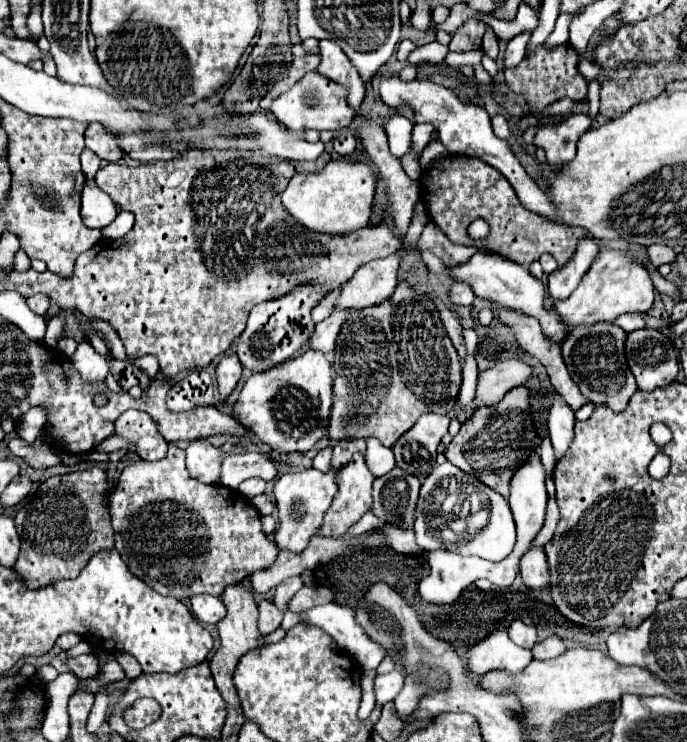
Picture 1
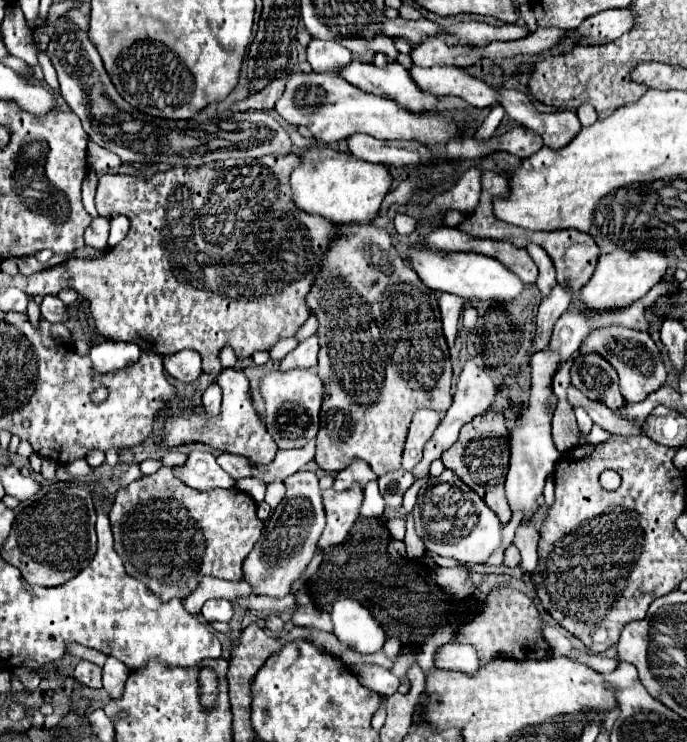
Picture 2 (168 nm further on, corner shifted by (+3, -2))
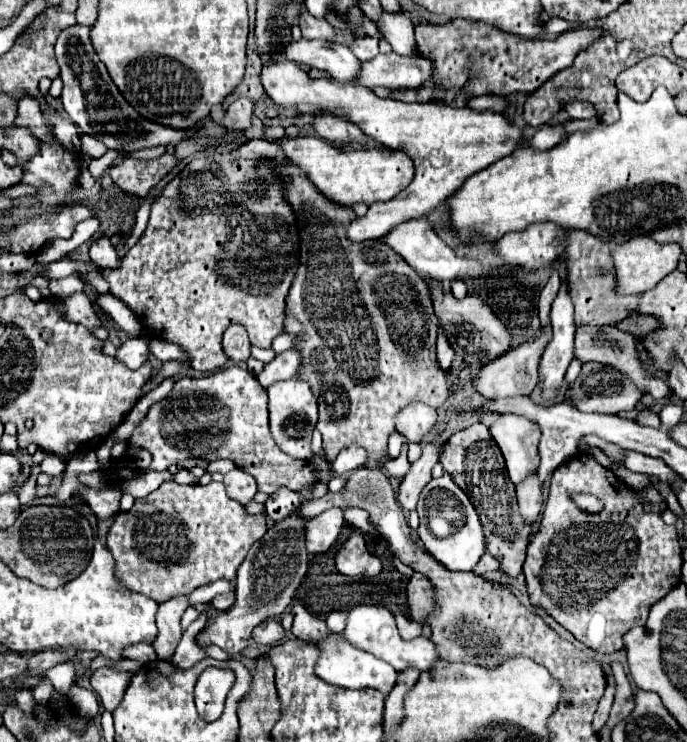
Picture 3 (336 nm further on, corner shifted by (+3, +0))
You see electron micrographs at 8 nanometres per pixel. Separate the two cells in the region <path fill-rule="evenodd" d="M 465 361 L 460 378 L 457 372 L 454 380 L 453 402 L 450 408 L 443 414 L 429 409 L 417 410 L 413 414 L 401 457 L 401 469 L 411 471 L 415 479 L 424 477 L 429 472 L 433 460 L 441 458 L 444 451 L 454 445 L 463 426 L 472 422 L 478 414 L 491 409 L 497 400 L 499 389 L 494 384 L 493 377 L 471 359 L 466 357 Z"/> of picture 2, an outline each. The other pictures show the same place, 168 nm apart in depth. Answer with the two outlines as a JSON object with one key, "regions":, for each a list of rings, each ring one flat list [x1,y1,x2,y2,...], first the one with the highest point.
{"regions":[[[465,358,466,364,460,372,460,378,457,376,454,380,454,393,453,402,450,408,443,412,441,417,441,423,438,429,435,429,434,435,430,437,423,451,423,458,420,463,411,471,411,475,415,479,421,479,424,477,430,468,433,460,441,458,441,455,445,450,451,448,456,440,458,440,460,429,463,428,469,422,472,422,478,414,487,412,494,405,495,400,499,395,499,389,496,384,494,384,493,377,489,375,485,369,478,367,474,361,469,358]],[[429,409,417,410,413,414,401,457,401,469,413,471,422,461,425,444,438,429,441,417,441,413]]]}

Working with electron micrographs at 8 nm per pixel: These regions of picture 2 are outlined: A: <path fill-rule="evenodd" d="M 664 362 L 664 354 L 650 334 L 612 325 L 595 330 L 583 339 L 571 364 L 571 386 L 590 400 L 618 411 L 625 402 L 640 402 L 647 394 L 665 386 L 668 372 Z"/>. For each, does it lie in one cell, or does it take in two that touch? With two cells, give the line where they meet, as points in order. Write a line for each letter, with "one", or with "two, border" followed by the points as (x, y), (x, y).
A: two, border (579, 352), (596, 351), (613, 367), (617, 373), (620, 392), (625, 401)

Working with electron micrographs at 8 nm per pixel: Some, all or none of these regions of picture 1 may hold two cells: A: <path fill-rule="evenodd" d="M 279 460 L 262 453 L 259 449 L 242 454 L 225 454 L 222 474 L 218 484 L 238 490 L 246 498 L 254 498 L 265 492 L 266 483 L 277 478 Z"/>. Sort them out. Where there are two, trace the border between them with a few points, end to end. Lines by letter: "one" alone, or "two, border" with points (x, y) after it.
A: two, border (266, 482), (257, 477), (248, 477), (237, 487), (238, 489)

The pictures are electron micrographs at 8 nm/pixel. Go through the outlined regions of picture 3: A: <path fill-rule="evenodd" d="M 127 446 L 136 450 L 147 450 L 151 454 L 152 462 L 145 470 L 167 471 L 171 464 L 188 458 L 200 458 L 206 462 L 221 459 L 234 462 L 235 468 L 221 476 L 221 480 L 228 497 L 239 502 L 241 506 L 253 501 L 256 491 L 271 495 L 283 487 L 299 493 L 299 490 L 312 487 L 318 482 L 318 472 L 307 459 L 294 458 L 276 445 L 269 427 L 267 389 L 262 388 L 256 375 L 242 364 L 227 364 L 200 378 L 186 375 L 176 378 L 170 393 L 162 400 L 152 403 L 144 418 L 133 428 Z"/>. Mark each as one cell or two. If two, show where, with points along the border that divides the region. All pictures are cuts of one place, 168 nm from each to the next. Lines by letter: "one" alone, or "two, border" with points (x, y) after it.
A: two, border (235, 468), (239, 467), (248, 473), (255, 481), (257, 490)

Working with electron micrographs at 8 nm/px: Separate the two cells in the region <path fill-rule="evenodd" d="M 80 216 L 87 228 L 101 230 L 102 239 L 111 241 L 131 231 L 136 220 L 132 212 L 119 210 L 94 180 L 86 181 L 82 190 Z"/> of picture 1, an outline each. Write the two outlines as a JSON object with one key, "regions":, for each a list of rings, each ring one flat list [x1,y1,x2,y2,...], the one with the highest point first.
{"regions":[[[94,180,86,181,82,190,80,216,87,228,106,228,115,220,118,211,111,197,102,192]],[[119,210,112,224,101,229,102,239,115,241,125,236,133,228,135,220,136,215,132,212]]]}

